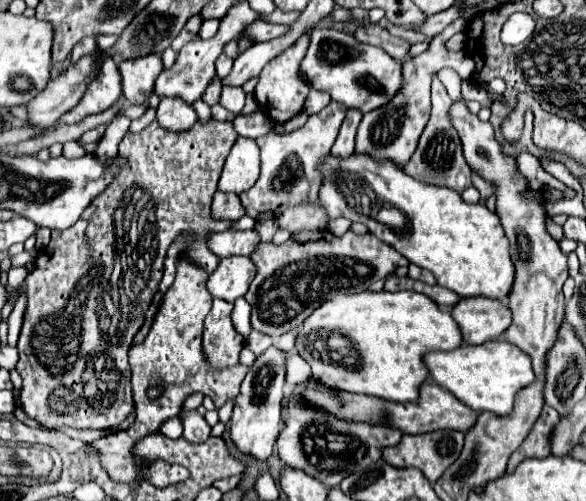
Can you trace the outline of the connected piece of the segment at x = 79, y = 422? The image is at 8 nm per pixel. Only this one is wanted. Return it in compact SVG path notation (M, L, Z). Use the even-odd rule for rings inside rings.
M197 118L197 122L183 132L171 132L163 128L157 120L153 120L147 128L143 128L137 134L127 132L127 136L119 144L119 156L125 158L125 164L117 172L113 184L109 184L109 188L105 188L105 192L101 192L101 196L97 196L97 200L93 200L93 204L85 208L77 224L73 224L67 230L51 232L49 246L37 256L33 272L29 272L23 284L19 286L19 292L27 296L23 328L17 342L17 372L23 378L19 402L25 414L33 418L39 426L113 430L135 410L129 388L131 382L127 380L131 378L131 370L129 362L125 362L127 350L133 342L131 336L135 336L135 332L143 324L141 314L147 310L153 294L157 292L157 286L163 276L165 252L183 230L197 236L195 242L191 242L185 250L187 256L197 260L197 264L203 266L207 272L213 272L213 268L217 266L219 258L207 250L205 242L209 234L227 230L231 222L213 220L209 216L209 206L211 194L215 192L221 168L225 164L225 156L229 156L235 138L237 132L233 130L231 122L221 122L215 118L209 118L207 122ZM115 260L123 264L123 282L111 282ZM91 388L107 398L91 402Z

